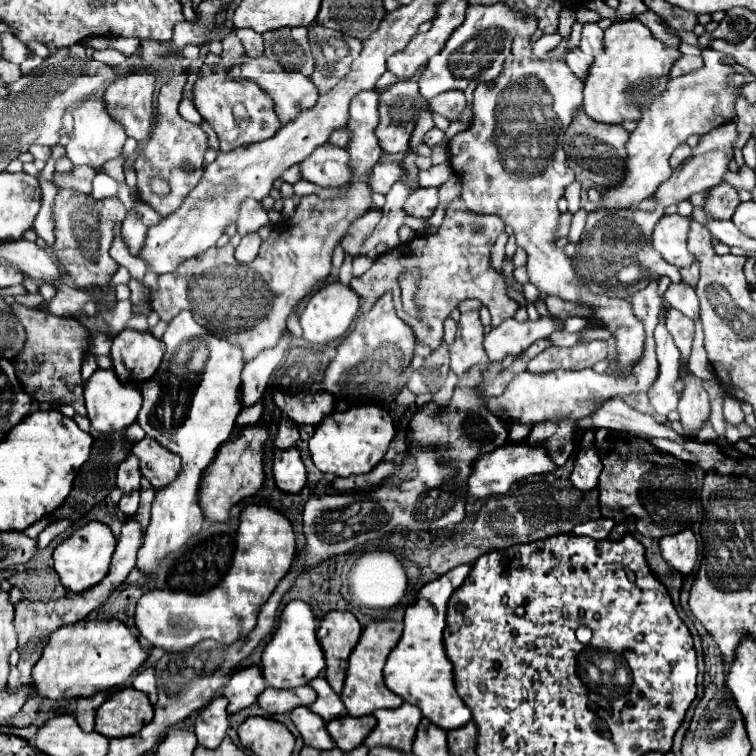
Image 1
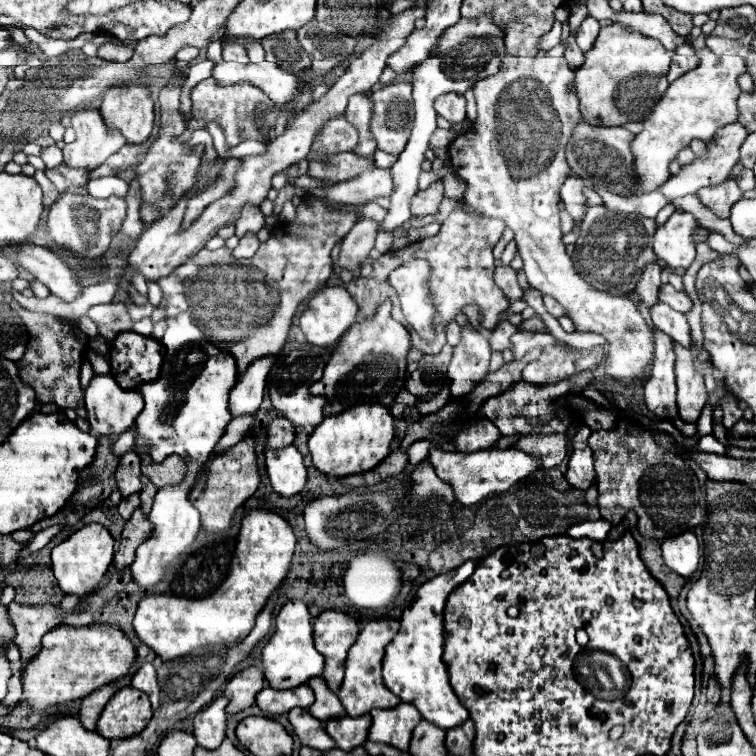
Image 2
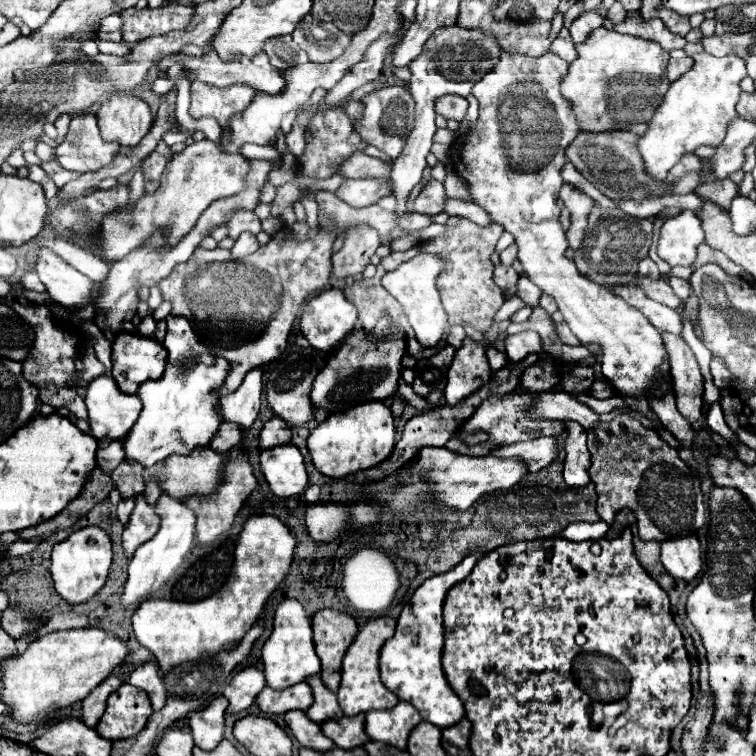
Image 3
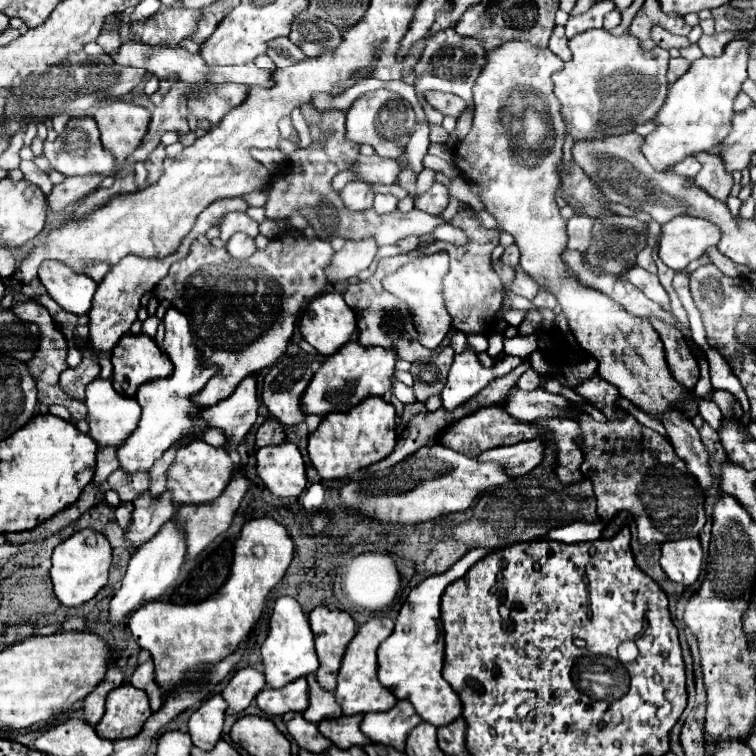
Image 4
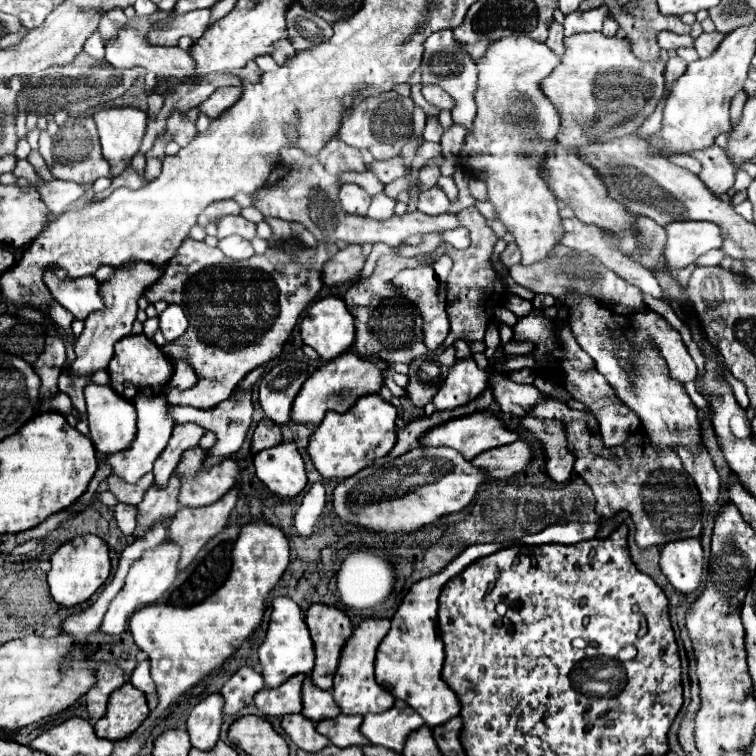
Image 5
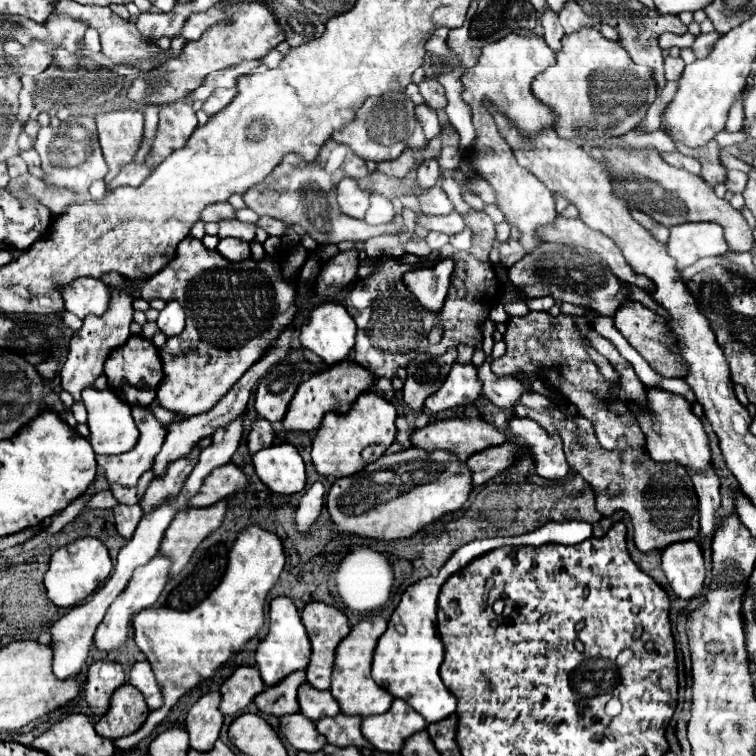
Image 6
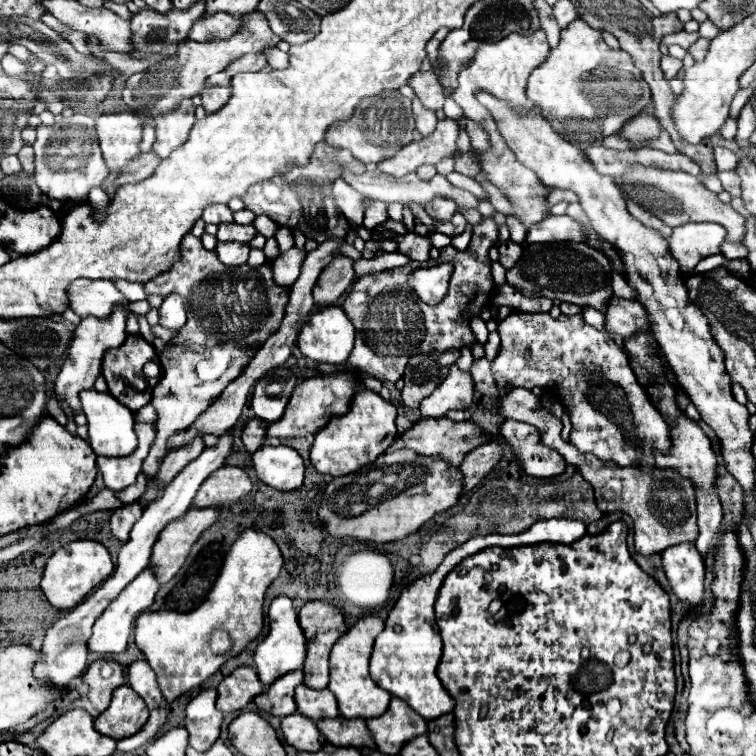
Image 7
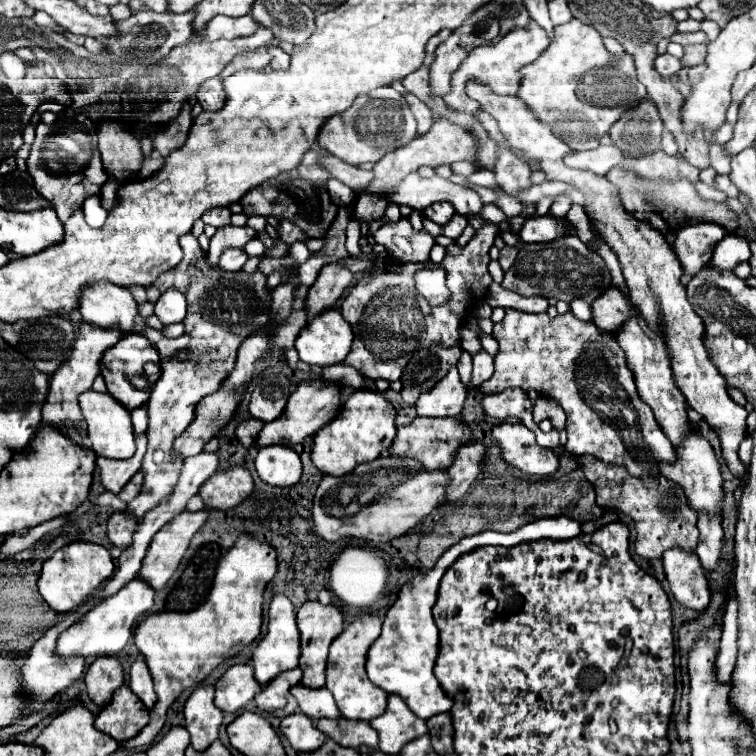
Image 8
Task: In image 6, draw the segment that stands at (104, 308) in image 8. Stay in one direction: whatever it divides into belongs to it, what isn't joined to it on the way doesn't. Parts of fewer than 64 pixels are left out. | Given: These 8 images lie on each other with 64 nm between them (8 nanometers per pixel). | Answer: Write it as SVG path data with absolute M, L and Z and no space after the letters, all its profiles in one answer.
M74 280L64 286L64 306L78 318L88 314L102 316L108 310L110 294L102 280Z

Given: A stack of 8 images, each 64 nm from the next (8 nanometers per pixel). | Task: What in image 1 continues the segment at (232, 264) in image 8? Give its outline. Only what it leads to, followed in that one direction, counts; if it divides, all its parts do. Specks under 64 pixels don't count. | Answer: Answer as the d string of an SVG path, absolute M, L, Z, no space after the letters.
M258 234L244 236L236 248L236 260L238 262L252 262L258 254L258 248L260 248L260 236Z

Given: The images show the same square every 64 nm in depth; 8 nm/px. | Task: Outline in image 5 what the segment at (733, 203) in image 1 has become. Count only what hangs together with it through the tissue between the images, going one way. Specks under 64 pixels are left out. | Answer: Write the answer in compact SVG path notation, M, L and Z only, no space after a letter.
M714 144L712 148L692 152L690 156L700 160L702 170L698 176L700 176L700 180L704 180L704 184L708 184L708 188L712 188L712 192L716 192L716 196L726 194L734 186L736 168L732 166L730 158L726 156L726 152L720 146Z

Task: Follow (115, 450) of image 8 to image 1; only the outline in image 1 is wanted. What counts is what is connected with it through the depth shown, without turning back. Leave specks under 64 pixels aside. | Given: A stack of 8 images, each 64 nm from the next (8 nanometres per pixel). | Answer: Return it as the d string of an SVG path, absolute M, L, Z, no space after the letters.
M98 368L90 376L90 380L84 386L84 400L86 400L86 410L88 410L88 418L92 422L92 428L98 432L118 432L118 430L128 428L132 422L136 422L136 416L142 406L142 394L140 394L138 386L132 382L128 382L128 384L118 382L112 368L108 368L108 370Z

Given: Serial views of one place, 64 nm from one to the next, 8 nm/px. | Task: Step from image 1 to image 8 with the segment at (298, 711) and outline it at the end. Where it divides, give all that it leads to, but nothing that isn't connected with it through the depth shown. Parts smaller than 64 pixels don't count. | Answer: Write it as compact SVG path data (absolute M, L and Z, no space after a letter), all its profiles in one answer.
M302 712L286 716L280 724L280 730L296 752L316 752L316 748L320 748L320 744L326 740L324 732L320 732L316 724Z

